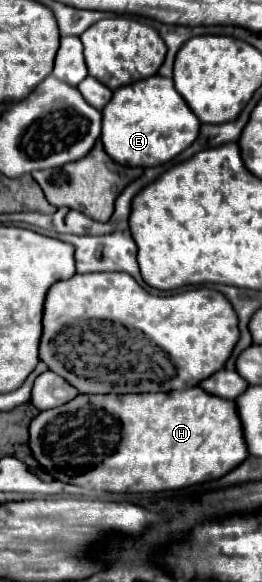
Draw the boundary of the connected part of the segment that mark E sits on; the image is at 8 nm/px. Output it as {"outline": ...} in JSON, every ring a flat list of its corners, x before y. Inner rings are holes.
{"outline":[[158,74,116,90,102,114,104,148,108,156,122,166,160,166,186,150,200,130,200,120,174,90,172,78]]}

